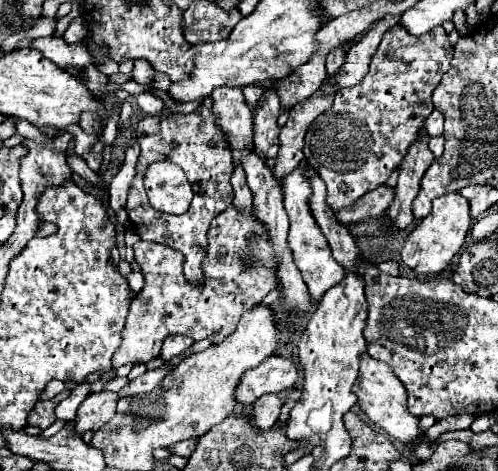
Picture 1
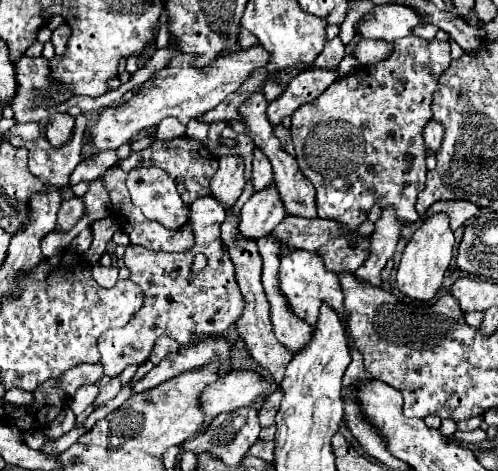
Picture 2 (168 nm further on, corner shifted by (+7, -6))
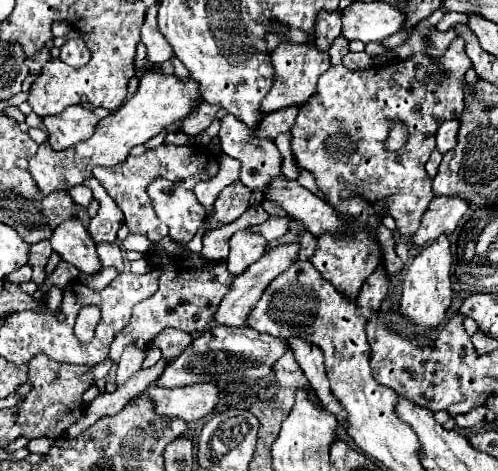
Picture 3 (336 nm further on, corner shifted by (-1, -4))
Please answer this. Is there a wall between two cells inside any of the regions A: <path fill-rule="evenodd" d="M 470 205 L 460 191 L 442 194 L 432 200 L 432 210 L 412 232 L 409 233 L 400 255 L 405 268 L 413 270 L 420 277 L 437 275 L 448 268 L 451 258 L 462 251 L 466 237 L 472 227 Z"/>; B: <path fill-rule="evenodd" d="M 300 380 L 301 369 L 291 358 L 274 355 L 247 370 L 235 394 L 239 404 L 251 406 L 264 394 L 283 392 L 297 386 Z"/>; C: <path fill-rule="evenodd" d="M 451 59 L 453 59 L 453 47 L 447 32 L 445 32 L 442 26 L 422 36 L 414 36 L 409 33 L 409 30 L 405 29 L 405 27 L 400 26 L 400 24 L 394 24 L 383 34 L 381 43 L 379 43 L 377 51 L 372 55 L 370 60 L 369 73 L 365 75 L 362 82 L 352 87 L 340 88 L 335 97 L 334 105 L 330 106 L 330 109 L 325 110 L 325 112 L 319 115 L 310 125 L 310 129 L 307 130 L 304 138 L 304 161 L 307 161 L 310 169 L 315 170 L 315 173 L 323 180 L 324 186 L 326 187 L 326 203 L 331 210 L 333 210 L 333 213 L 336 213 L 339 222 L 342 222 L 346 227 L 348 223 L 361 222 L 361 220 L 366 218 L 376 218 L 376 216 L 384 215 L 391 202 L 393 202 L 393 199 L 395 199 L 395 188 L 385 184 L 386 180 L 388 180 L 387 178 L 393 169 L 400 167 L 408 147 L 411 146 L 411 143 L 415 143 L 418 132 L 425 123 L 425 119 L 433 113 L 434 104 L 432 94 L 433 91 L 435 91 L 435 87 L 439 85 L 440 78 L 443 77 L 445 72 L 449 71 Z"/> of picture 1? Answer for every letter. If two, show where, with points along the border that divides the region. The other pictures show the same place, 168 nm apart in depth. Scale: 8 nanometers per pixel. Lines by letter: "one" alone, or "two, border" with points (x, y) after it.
A: one
B: one
C: two, border (384, 184), (381, 183), (374, 189), (371, 189), (336, 213)

